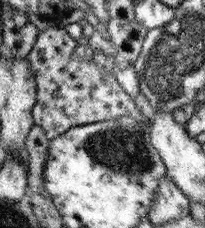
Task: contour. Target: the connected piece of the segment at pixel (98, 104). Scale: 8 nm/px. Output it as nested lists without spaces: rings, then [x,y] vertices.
[[[46,27],[38,31],[34,44],[25,56],[35,82],[35,103],[31,108],[33,124],[43,128],[50,140],[73,126],[129,116],[148,123],[118,84],[106,66],[97,66],[80,54],[82,41],[73,39],[63,28]]]

